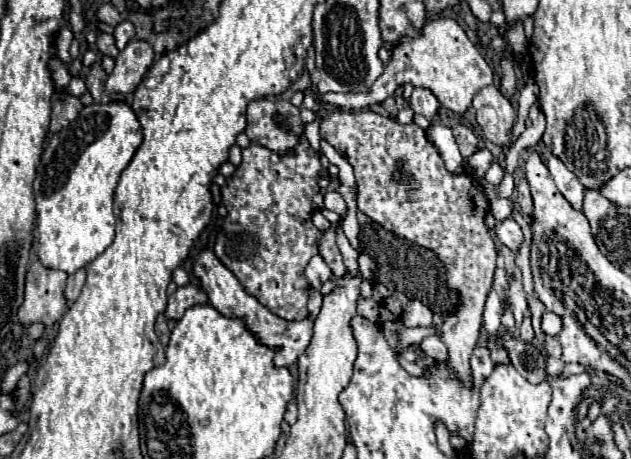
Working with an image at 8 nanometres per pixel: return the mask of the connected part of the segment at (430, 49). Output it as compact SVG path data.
M439 16L433 20L427 20L417 36L403 36L395 46L389 64L385 66L385 72L375 80L371 86L371 94L325 94L321 96L321 102L331 102L341 108L361 110L369 104L383 102L389 98L397 86L411 82L413 86L429 88L441 106L455 114L463 114L475 96L475 92L487 84L493 82L493 72L489 64L483 60L483 56L477 52L473 42L467 38L465 30L459 26L457 20L449 16Z

